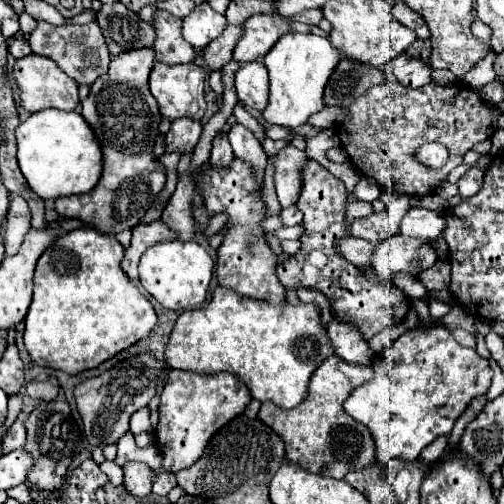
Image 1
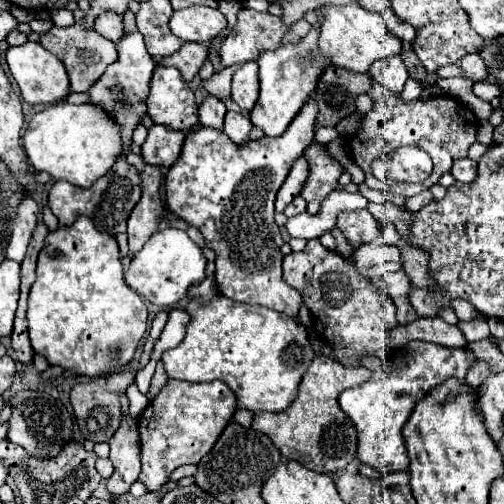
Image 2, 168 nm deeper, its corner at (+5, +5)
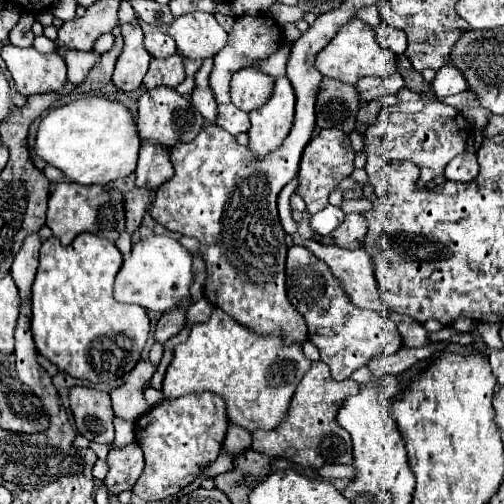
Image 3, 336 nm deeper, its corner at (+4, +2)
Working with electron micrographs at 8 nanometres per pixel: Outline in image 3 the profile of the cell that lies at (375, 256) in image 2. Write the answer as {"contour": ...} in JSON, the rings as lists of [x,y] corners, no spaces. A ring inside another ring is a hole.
{"contour":[[[312,238],[304,240],[302,246],[330,266],[332,274],[342,282],[342,288],[356,306],[374,310],[382,308],[378,280],[374,276],[374,258],[364,248],[346,250],[338,246],[324,246]]]}

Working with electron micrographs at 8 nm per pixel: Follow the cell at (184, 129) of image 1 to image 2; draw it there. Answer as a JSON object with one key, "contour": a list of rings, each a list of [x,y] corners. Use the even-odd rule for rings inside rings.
{"contour":[[[153,125],[147,129],[147,139],[141,145],[141,157],[147,165],[171,167],[181,151],[185,133],[183,131],[169,131],[163,125]]]}

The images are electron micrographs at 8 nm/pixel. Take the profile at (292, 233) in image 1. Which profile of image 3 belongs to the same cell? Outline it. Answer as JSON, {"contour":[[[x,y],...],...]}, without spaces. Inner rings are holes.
{"contour":[[[328,204],[324,210],[316,212],[308,222],[310,222],[310,228],[314,230],[314,234],[320,234],[320,236],[330,236],[336,226],[342,222],[344,218],[344,212],[332,204]]]}

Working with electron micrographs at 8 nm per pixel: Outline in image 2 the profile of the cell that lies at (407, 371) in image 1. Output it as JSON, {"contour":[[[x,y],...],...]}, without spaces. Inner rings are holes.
{"contour":[[[411,341],[403,355],[407,359],[397,363],[383,363],[373,371],[371,379],[359,387],[345,389],[339,395],[339,405],[357,429],[357,459],[391,475],[395,471],[405,471],[409,467],[409,457],[405,453],[403,425],[407,423],[417,399],[421,399],[431,387],[443,383],[449,377],[465,379],[467,369],[475,363],[475,355],[469,349],[451,349],[425,341]]]}

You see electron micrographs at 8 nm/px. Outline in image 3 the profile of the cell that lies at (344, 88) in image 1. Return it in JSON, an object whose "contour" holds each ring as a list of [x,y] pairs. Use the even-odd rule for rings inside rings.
{"contour":[[[324,78],[316,100],[316,126],[338,128],[350,134],[356,126],[356,112],[360,108],[360,96],[356,86]]]}

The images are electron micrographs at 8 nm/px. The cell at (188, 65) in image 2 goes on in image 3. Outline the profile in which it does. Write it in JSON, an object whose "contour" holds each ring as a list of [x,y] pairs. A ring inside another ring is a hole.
{"contour":[[[180,54],[168,56],[166,60],[156,60],[152,58],[150,70],[144,78],[146,88],[156,88],[156,86],[172,86],[176,88],[180,82],[184,82],[186,72],[184,72],[184,58]]]}

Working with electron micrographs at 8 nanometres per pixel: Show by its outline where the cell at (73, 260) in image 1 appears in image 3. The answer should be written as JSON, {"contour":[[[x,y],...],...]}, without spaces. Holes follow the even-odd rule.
{"contour":[[[78,234],[70,246],[62,246],[56,236],[42,242],[40,266],[32,286],[32,336],[36,350],[56,364],[62,372],[74,378],[90,382],[112,384],[124,374],[128,374],[140,360],[144,344],[150,332],[150,318],[142,306],[122,304],[114,300],[112,286],[114,278],[122,266],[122,254],[114,242],[98,238],[94,234]]]}

